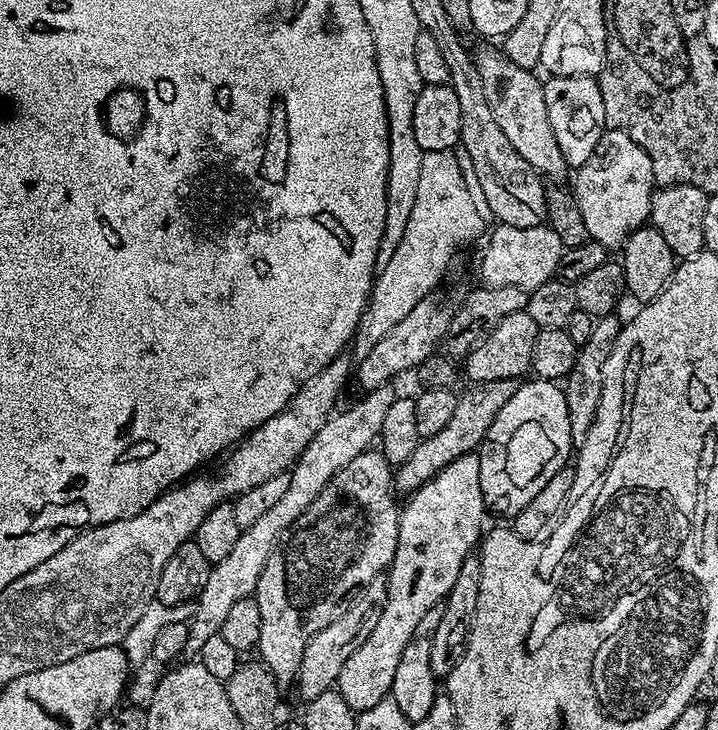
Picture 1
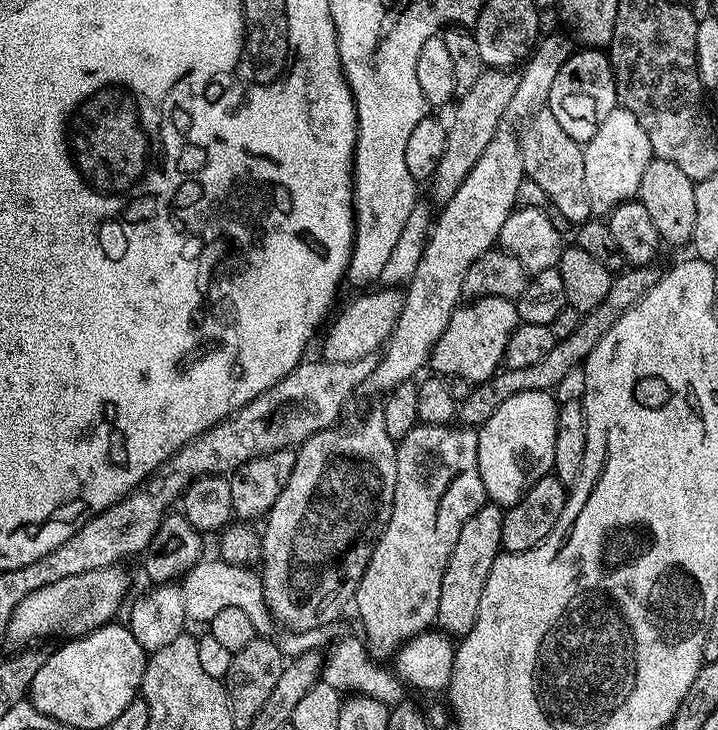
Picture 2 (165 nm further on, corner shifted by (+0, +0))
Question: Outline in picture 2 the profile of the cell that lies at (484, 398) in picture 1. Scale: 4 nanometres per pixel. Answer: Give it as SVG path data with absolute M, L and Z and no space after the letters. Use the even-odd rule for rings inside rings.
M632 266L621 271L613 279L604 301L593 312L587 313L581 319L578 330L574 330L574 334L570 334L570 338L557 340L554 350L550 350L550 354L546 354L546 358L542 358L539 362L534 362L531 366L526 366L522 370L504 368L497 372L495 376L490 377L489 380L485 380L484 383L475 385L470 398L459 401L459 423L464 426L485 424L490 418L490 414L494 414L494 410L498 410L498 406L502 406L502 402L506 402L506 398L510 398L519 392L556 390L556 387L575 368L577 371L583 365L585 358L594 350L594 346L598 346L598 342L602 342L606 330L610 330L610 326L614 326L614 322L618 322L618 318L622 318L622 314L626 314L626 310L633 308L648 293L648 289L656 285L661 275L661 269L656 269L656 266Z

